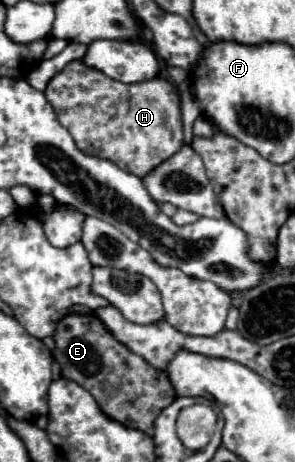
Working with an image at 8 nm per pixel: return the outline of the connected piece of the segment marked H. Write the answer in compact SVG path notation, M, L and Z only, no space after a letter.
M82 60L70 62L62 72L58 72L44 90L48 102L54 106L54 112L64 128L72 134L76 146L90 156L106 158L124 168L126 172L144 178L152 172L158 164L174 156L184 146L184 132L182 132L182 116L180 116L180 96L176 88L162 76L156 76L146 82L138 84L122 84L100 70L86 66Z

